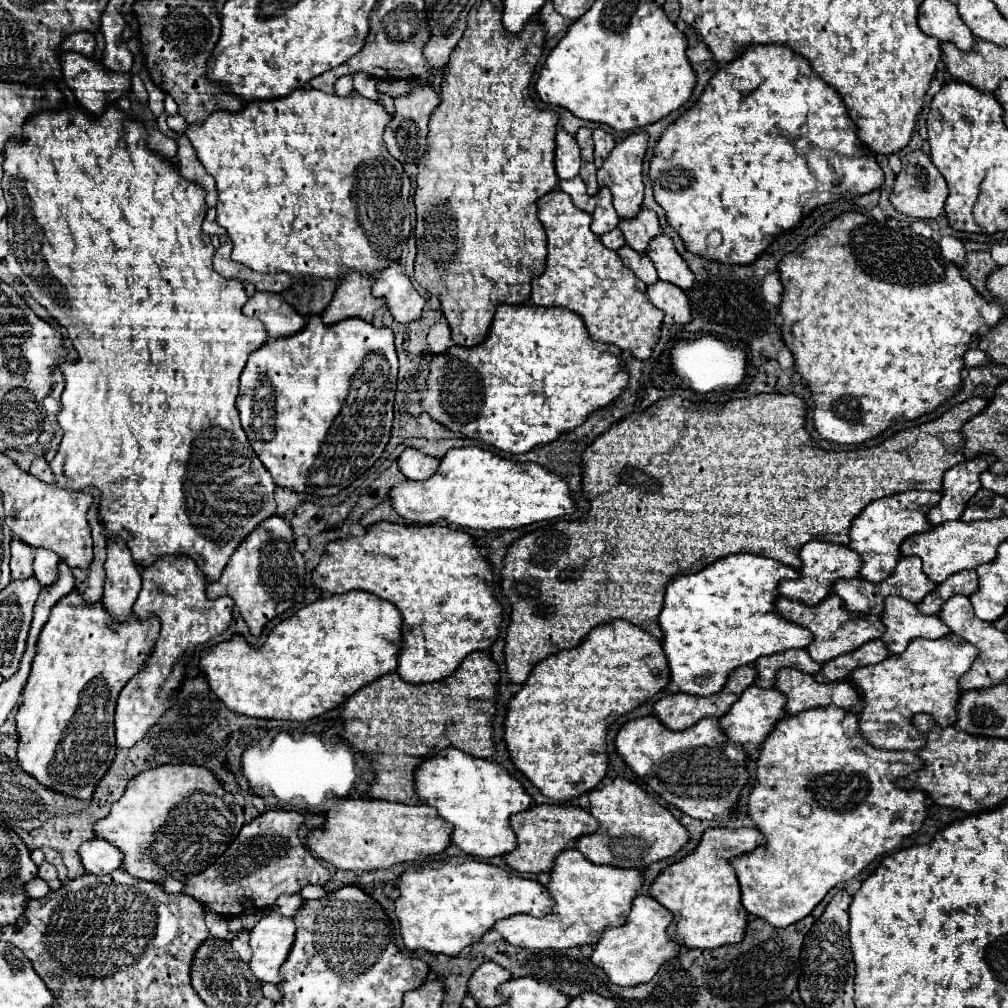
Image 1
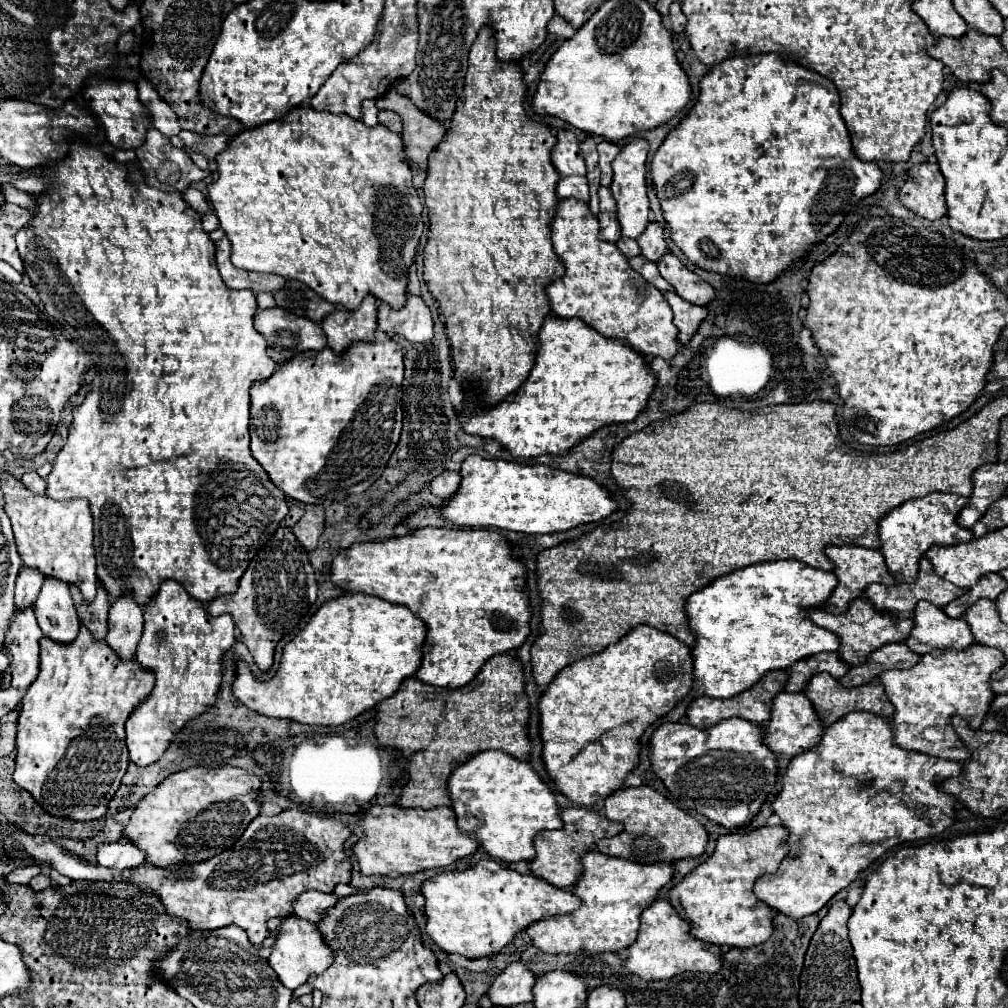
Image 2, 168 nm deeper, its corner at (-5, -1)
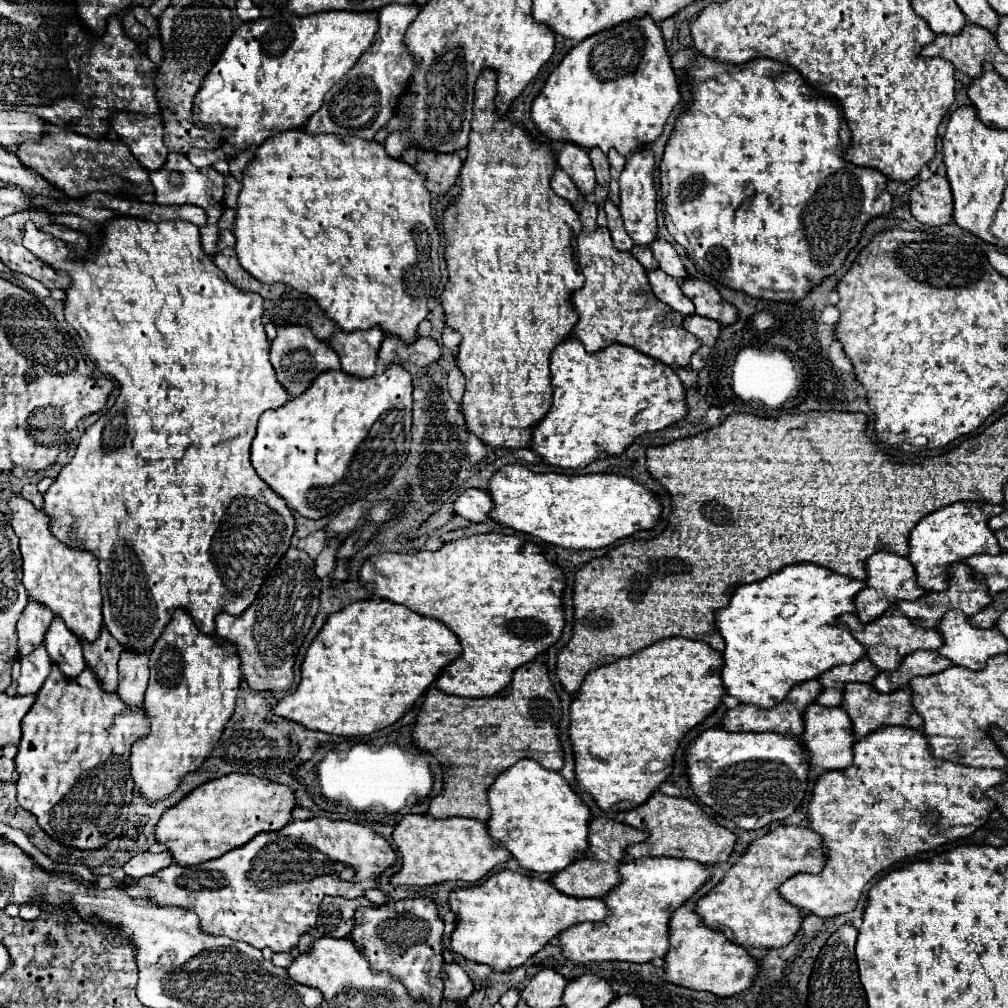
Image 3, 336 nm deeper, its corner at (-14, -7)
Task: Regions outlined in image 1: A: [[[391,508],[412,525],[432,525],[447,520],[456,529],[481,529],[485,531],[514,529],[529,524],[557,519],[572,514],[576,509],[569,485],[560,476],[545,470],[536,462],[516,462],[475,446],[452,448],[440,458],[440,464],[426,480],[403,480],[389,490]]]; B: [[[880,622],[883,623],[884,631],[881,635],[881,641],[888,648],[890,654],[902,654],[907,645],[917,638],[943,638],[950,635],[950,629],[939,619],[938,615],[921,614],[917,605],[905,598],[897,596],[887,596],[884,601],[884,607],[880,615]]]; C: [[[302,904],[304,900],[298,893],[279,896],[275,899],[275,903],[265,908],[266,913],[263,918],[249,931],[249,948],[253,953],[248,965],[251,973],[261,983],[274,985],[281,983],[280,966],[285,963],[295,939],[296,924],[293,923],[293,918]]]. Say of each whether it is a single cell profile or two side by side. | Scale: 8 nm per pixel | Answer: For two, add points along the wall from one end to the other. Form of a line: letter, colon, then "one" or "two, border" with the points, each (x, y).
A: one
B: one
C: two, border (266, 912), (268, 910), (279, 912), (292, 919)

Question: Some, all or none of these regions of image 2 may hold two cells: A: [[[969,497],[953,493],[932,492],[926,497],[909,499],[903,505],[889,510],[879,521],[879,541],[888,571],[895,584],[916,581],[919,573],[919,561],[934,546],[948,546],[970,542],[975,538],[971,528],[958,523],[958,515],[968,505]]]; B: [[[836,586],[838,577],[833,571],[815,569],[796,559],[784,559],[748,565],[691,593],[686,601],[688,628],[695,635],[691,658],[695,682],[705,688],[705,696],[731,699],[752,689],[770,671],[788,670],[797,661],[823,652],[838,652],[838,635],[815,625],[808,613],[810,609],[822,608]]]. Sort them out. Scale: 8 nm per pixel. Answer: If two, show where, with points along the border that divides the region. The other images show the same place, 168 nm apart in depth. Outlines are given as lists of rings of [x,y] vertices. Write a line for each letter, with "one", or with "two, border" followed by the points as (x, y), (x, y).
A: one
B: one

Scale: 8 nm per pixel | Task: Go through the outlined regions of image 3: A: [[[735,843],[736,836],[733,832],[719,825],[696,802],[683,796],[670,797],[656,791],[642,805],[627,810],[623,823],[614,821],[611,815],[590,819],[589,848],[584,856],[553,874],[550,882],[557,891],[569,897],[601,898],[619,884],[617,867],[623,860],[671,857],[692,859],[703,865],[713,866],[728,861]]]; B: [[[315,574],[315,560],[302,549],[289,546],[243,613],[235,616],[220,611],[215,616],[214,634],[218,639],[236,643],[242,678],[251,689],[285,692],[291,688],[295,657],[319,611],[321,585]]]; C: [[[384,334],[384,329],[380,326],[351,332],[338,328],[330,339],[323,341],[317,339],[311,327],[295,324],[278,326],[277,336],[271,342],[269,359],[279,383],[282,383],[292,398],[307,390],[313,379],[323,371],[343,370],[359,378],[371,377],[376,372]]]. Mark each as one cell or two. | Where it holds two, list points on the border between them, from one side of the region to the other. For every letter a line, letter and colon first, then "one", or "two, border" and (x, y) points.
A: two, border (623, 822), (647, 833), (643, 840), (629, 845), (624, 850), (624, 855), (627, 858)
B: one
C: two, border (325, 342), (336, 352), (341, 369)

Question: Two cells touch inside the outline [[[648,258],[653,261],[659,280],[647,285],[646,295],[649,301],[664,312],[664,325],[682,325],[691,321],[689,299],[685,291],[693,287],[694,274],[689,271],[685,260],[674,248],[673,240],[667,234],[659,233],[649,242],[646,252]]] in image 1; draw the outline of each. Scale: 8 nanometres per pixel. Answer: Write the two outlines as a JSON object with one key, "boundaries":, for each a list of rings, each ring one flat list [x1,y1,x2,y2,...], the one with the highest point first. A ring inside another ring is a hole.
{"boundaries":[[[659,233,654,236,644,254,653,261,659,280,675,284,683,291,693,287,694,274,689,271,667,234]],[[663,280,647,285,646,295,649,301,664,312,664,325,682,325,691,321,689,299,685,291]]]}

